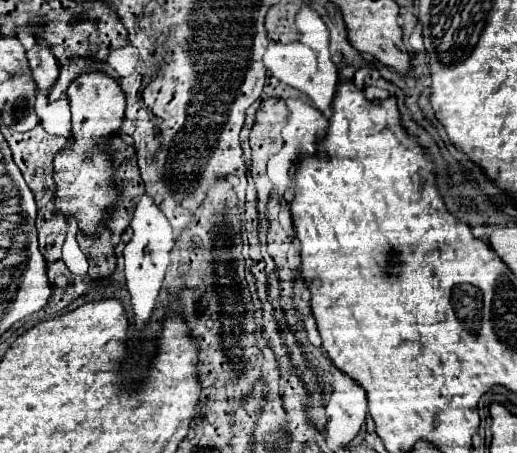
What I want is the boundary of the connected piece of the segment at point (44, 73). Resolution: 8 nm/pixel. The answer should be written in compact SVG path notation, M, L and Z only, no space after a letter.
M37 42L27 52L27 60L33 72L33 80L37 82L37 90L49 90L55 84L59 72L59 62L53 56L51 48L47 48L47 44Z

